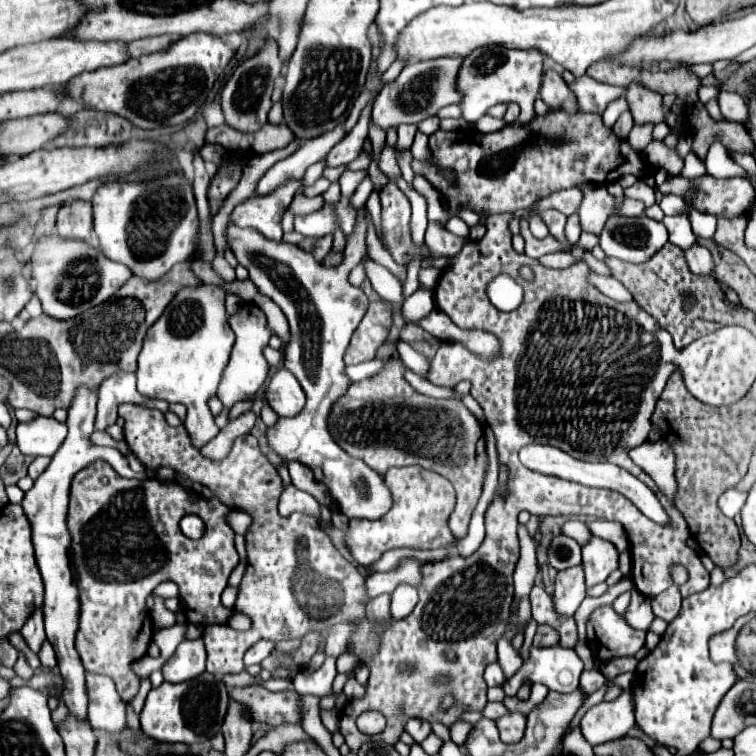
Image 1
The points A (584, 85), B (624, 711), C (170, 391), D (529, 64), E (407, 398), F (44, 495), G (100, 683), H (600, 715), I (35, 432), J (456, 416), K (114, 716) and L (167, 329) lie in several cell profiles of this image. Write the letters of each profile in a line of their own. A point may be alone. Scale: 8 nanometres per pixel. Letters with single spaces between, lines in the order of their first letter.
A
B H
C L
D
E J
F
G K
I

